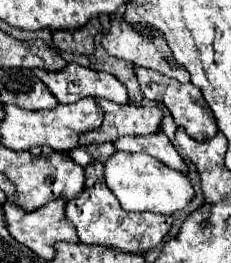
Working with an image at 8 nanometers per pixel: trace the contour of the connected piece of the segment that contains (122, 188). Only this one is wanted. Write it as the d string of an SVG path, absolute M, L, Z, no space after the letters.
M132 152L112 154L108 162L104 162L104 182L120 200L122 208L128 212L154 212L170 216L176 210L182 210L194 194L192 184L182 172L164 166L162 162L156 162L156 158L148 154L132 154Z

